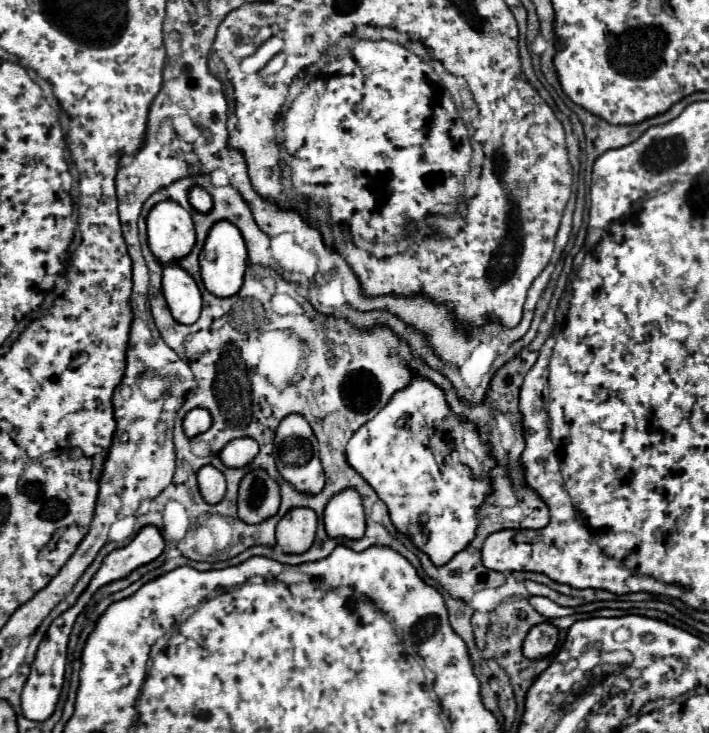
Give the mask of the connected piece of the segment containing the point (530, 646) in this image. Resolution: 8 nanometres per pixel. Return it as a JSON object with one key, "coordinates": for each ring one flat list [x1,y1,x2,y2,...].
{"coordinates":[[550,622,536,624,524,638,522,654,528,660,542,660,556,648,556,642,558,642,558,630]]}

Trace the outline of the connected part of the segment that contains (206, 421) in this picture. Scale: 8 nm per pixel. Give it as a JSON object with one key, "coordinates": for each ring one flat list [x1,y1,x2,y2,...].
{"coordinates":[[194,408,192,412,186,414,182,428,184,428,184,434,186,434,188,438,196,438,198,434,206,432,206,430,210,428,210,424,212,424,212,418,210,418,208,410,204,410,204,408]]}

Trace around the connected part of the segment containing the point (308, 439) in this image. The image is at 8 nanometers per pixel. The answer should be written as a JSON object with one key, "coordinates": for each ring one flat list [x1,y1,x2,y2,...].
{"coordinates":[[290,414,280,422,274,438,274,456,276,456,276,468,280,476,298,492,302,494,320,494,324,488,324,470,318,458,318,440,306,422,306,418,300,418,298,414]]}

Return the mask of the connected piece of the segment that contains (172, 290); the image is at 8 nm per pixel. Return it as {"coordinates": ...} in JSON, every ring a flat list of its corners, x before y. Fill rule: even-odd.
{"coordinates":[[178,264,164,266,162,292,172,312,172,318,180,324,194,324,202,310,202,296,192,276]]}

